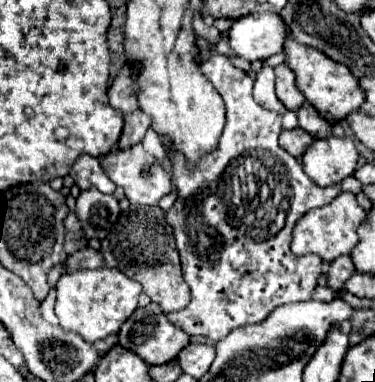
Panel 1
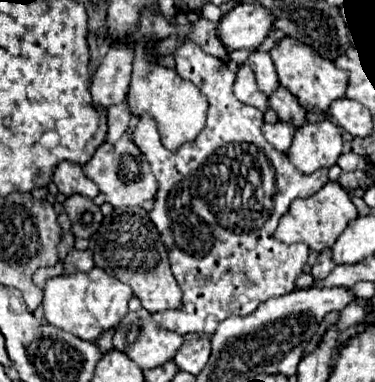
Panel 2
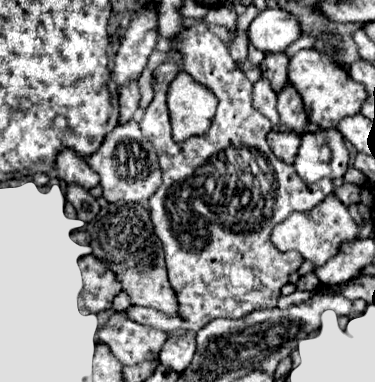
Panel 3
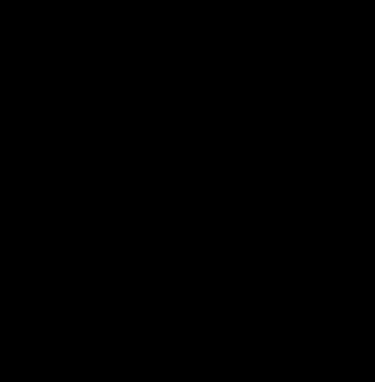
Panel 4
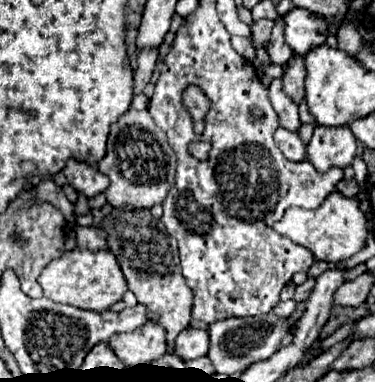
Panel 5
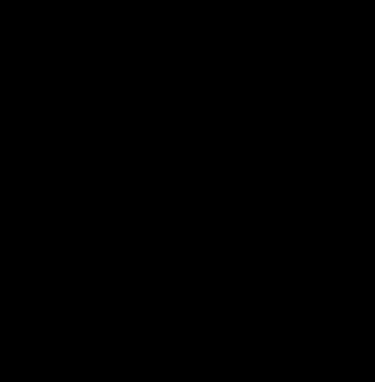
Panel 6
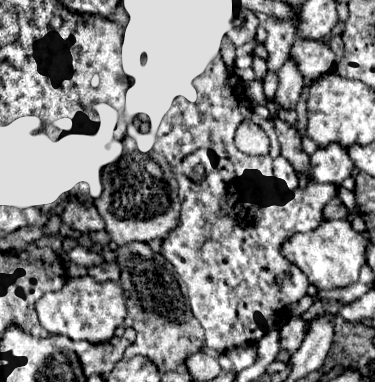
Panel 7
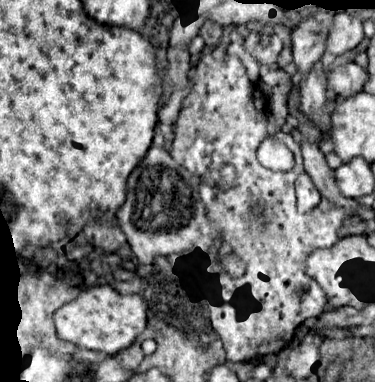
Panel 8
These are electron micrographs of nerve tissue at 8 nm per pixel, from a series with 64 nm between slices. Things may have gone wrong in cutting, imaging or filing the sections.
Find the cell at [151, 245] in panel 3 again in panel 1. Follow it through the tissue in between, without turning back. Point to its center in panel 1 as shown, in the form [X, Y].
[141, 244]

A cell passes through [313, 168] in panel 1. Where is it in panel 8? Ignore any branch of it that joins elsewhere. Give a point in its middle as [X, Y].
[356, 179]

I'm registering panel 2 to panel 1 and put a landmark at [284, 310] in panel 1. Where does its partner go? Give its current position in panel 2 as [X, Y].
[275, 300]

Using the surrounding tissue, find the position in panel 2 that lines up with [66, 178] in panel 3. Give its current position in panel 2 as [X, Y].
[65, 195]

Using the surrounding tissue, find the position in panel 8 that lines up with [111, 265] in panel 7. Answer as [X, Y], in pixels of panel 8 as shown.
[131, 276]

